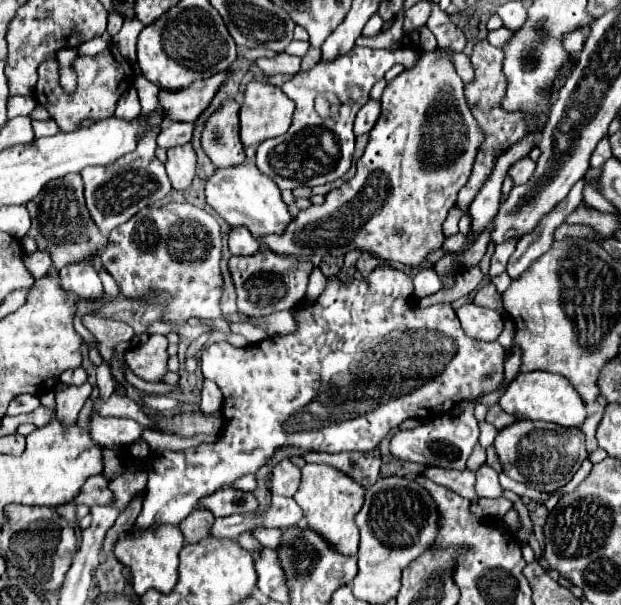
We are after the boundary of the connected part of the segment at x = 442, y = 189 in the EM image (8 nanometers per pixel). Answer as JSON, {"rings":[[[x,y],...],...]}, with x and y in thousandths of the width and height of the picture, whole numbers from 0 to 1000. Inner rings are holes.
{"rings":[[[705,79],[699,86],[683,86],[676,93],[676,102],[670,102],[670,109],[663,116],[651,116],[641,129],[634,129],[631,136],[625,136],[625,142],[618,145],[618,155],[615,155],[615,165],[612,165],[612,175],[615,175],[615,185],[612,185],[612,195],[609,202],[602,205],[602,212],[596,215],[596,231],[589,238],[589,251],[586,258],[576,264],[576,281],[573,288],[557,298],[548,311],[538,311],[531,314],[525,324],[522,324],[522,337],[506,337],[499,344],[490,344],[483,347],[461,374],[457,387],[435,387],[435,390],[422,390],[419,400],[451,420],[451,423],[554,423],[557,417],[564,413],[580,413],[580,417],[593,417],[596,423],[602,426],[612,426],[612,430],[622,430],[622,433],[644,433],[644,436],[654,436],[654,440],[676,440],[686,423],[696,417],[696,413],[705,413],[715,400],[715,387],[712,387],[712,367],[721,354],[721,347],[734,337],[734,324],[741,317],[741,311],[754,301],[754,291],[757,291],[757,281],[760,281],[760,271],[763,271],[763,261],[770,255],[770,241],[773,241],[773,228],[779,228],[773,221],[773,212],[767,208],[767,198],[760,195],[760,185],[754,182],[754,172],[750,172],[750,162],[747,162],[747,139],[741,136],[741,126],[728,116],[728,106],[721,106],[721,96],[715,96],[715,102],[709,102],[709,96],[702,96],[699,89],[705,89]]]}

